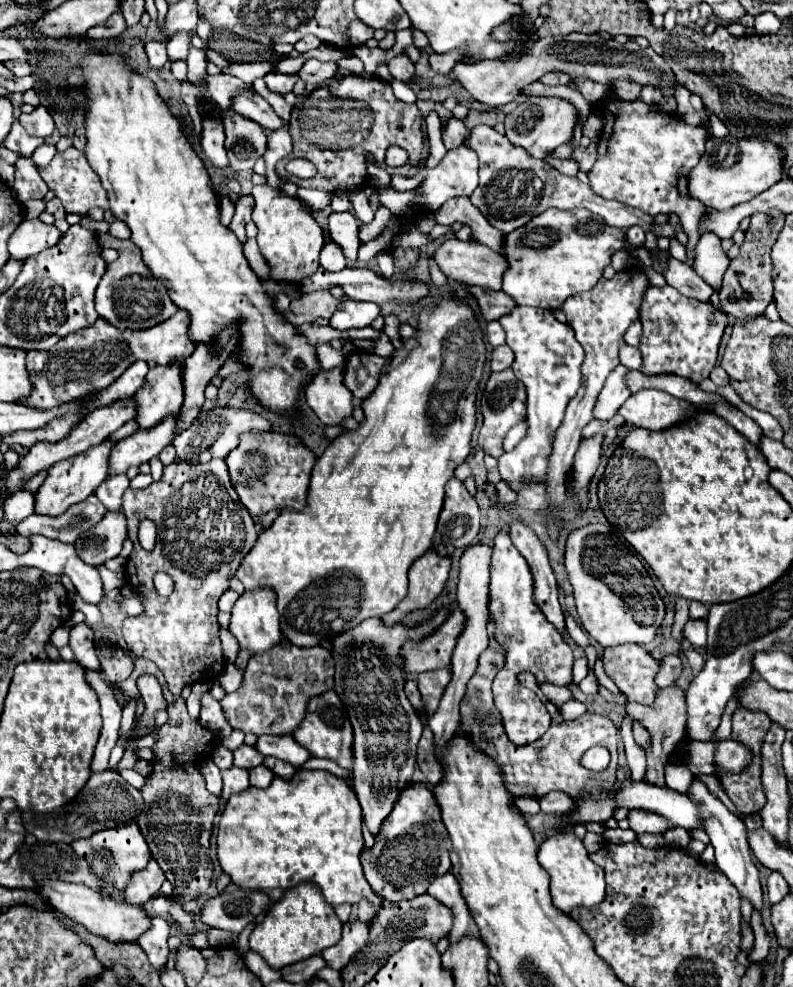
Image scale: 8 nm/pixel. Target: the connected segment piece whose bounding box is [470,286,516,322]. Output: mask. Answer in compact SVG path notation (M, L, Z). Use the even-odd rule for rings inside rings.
M472 286L470 292L476 296L480 308L482 308L482 316L492 322L498 320L500 316L506 316L508 312L512 312L516 308L516 302L512 298L508 298L506 292L494 292L494 290L484 290L478 286Z

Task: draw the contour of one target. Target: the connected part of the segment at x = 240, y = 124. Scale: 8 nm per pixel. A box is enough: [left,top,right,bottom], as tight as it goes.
[224,112,266,170]

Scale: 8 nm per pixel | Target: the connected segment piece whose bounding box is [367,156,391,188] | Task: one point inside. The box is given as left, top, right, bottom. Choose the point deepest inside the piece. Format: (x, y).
(381, 178)

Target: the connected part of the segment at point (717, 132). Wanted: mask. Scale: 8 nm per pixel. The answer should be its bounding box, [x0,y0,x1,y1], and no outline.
[708,110,728,138]

